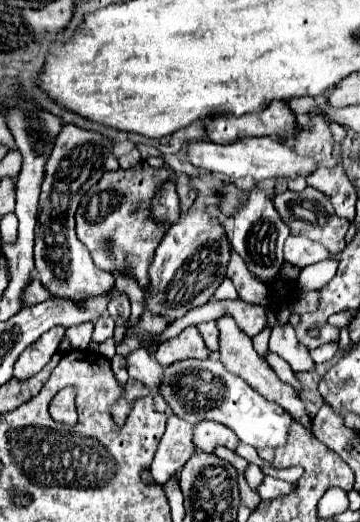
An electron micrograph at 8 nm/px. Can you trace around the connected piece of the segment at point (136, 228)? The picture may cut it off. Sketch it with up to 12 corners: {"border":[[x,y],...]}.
{"border":[[105,172],[77,208],[77,238],[103,270],[145,288],[165,228],[149,200],[177,182],[181,212],[197,192],[185,174]]}

